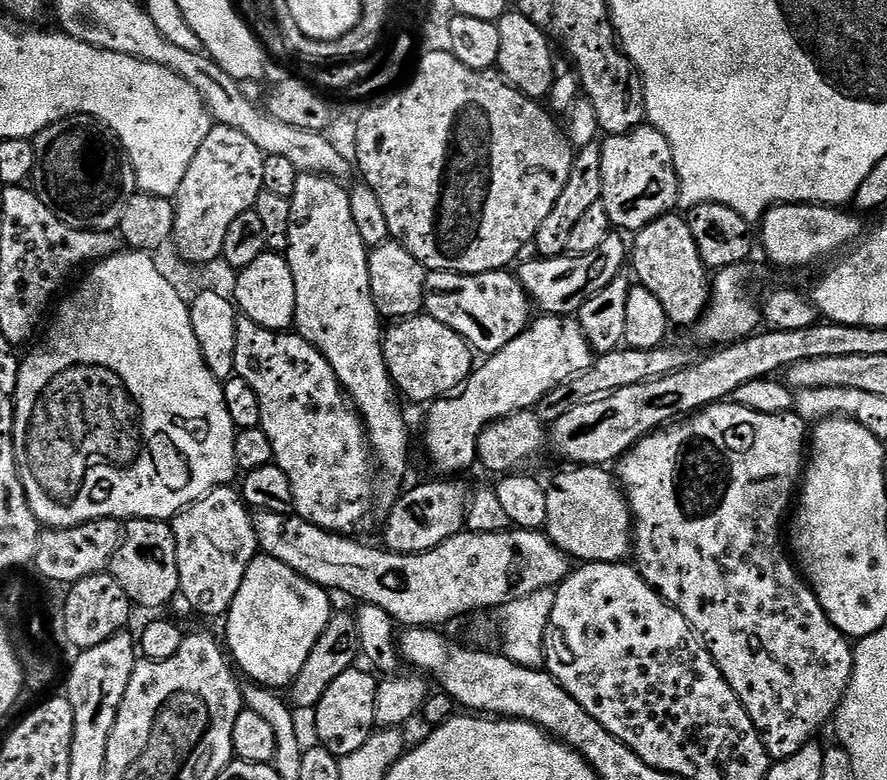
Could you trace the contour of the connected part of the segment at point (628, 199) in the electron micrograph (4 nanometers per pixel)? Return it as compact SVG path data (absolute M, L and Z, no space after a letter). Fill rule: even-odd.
M641 126L626 134L605 135L603 139L600 203L606 206L613 229L635 234L659 216L669 215L680 199L680 179L670 142L664 135L654 127Z

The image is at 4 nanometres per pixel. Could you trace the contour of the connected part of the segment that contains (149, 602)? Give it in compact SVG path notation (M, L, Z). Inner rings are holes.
M130 520L123 525L120 545L112 559L110 574L126 590L133 605L164 608L180 591L178 550L171 523L167 520Z

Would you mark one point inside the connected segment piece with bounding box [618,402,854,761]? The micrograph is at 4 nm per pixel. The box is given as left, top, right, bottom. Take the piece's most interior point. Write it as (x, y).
(708, 494)

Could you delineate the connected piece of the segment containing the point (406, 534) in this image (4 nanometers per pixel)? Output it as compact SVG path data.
M440 478L444 480L432 480L429 484L416 484L392 509L388 512L388 521L384 524L383 547L389 552L405 552L414 554L415 552L425 552L450 538L455 533L465 527L468 514L469 497L464 497L464 492L456 484L451 484L451 479Z

